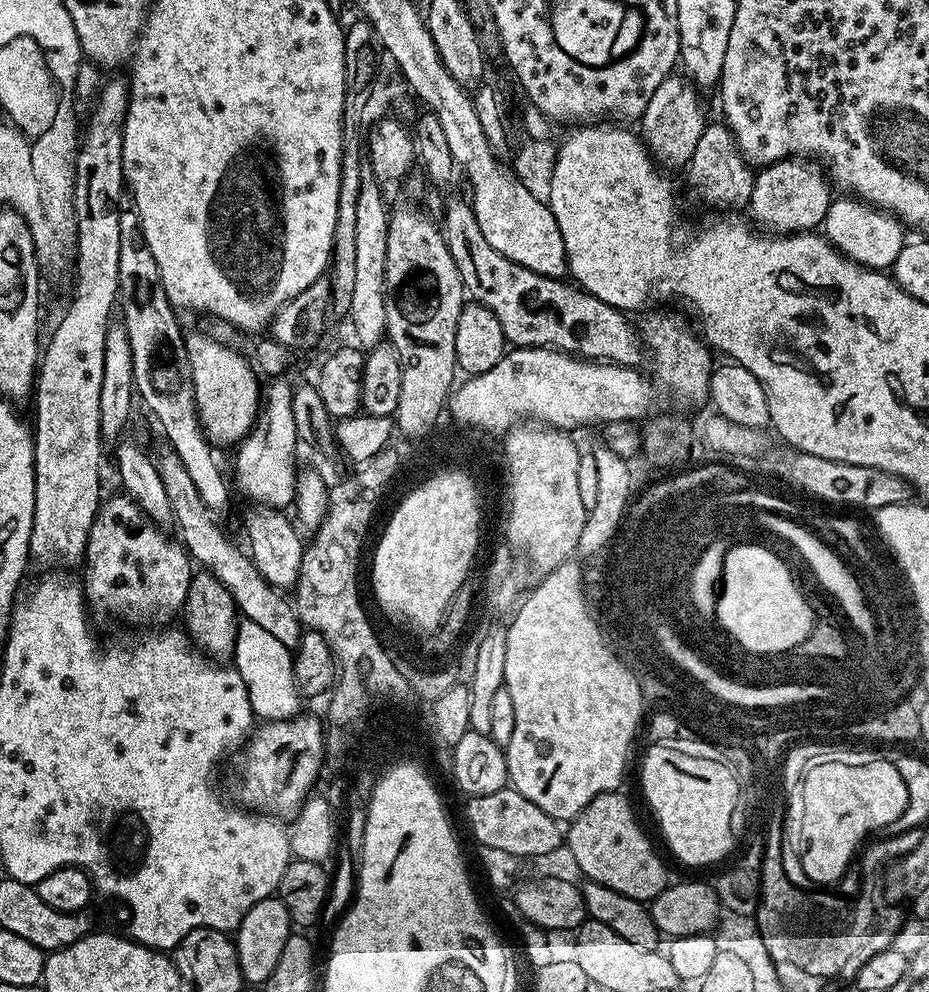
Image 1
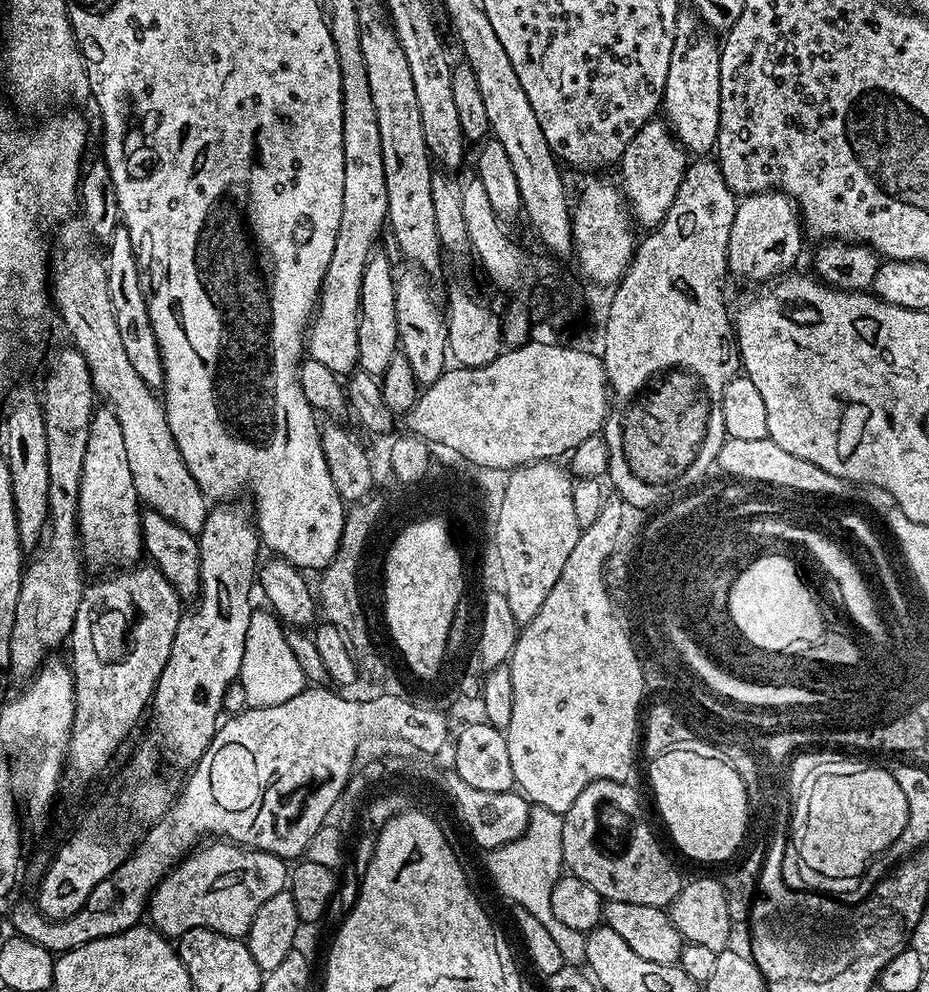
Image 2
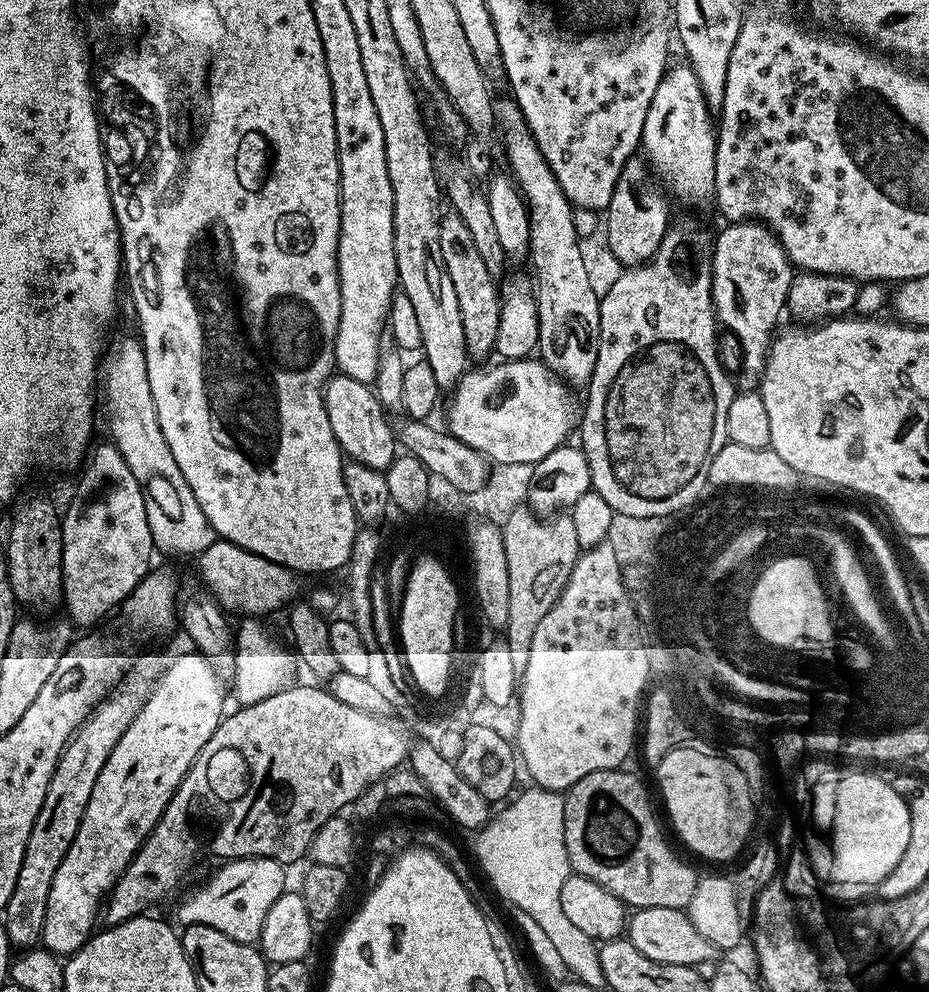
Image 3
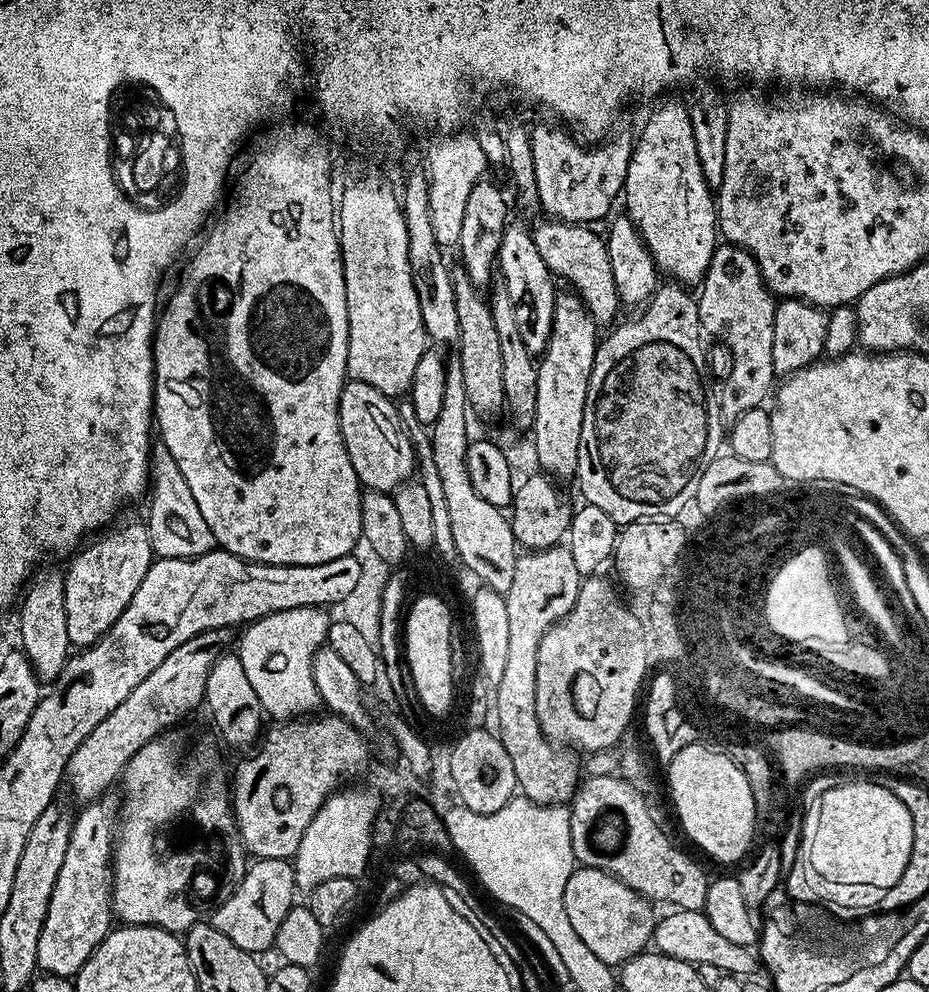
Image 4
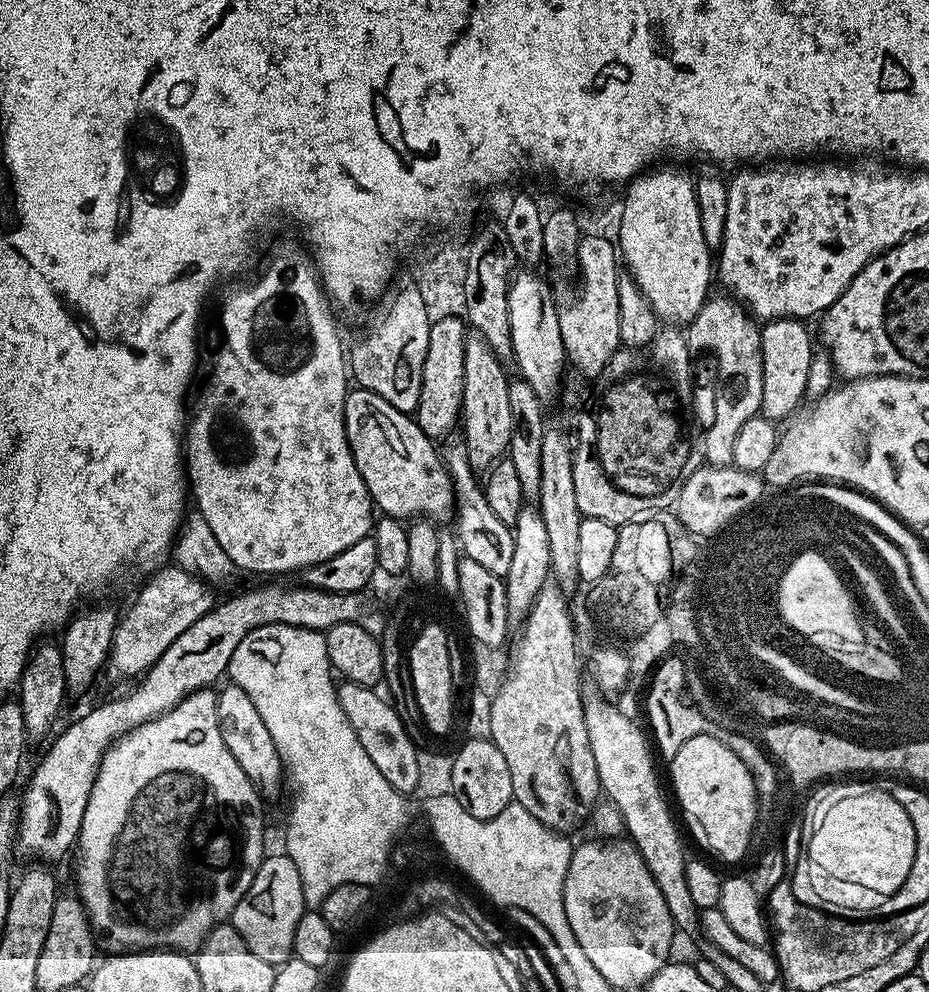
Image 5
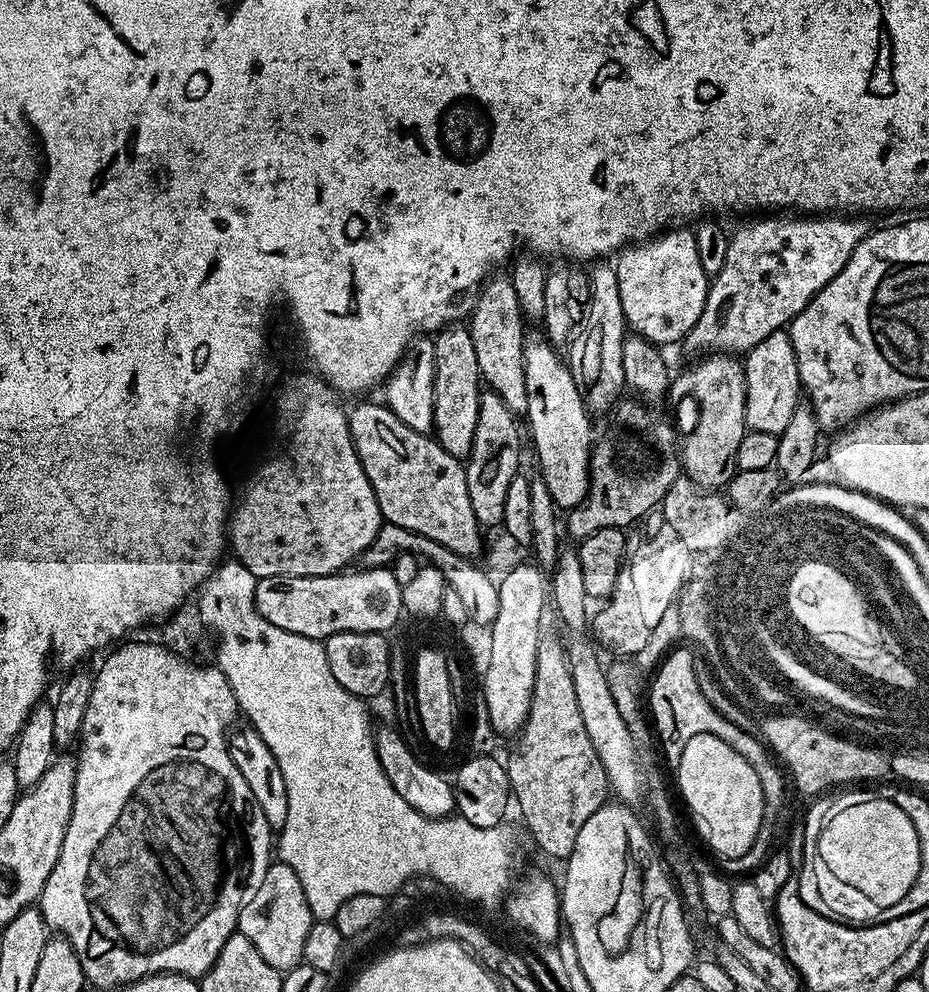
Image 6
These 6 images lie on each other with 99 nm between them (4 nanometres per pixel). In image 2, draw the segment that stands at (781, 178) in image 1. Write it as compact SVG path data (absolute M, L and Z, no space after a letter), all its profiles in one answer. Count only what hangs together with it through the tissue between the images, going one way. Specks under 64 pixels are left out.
M753 192L736 205L728 239L728 270L740 280L775 281L796 264L805 235L797 206L785 192Z

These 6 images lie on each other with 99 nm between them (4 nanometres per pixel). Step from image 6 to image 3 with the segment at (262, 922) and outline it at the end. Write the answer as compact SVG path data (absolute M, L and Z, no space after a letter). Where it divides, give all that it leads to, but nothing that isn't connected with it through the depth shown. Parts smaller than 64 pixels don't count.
M261 856L229 860L221 865L201 888L194 889L177 906L175 923L180 926L214 926L214 930L222 930L222 934L234 938L234 942L255 945L262 934L262 922L266 922L266 914L270 914L270 906L274 906L286 890L285 865Z

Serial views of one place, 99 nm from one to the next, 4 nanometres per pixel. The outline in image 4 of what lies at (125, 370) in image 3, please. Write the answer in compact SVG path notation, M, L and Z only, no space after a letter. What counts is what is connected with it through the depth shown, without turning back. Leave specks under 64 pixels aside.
M156 446L151 449L150 480L150 496L152 492L152 501L148 504L146 525L153 553L157 557L164 557L166 559L190 560L193 556L201 556L213 551L217 547L214 534L210 530L210 526L206 526L206 518L202 518L202 510L198 510L198 502L194 502L194 494L190 494L190 486L186 486L186 482L182 478L182 470L178 470L178 462L174 462L174 458L170 458L170 454L163 446Z

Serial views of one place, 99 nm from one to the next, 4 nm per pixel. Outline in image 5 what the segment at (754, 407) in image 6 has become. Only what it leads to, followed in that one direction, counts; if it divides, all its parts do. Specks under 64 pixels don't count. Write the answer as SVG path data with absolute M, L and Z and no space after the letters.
M785 318L767 321L760 328L762 346L762 404L759 415L768 420L784 422L805 401L807 371L810 369L814 344L803 319Z

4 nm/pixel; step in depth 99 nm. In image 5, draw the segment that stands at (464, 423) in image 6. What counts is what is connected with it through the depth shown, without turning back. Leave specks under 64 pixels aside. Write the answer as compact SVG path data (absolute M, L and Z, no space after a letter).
M448 317L430 323L430 342L426 346L426 362L422 362L422 390L418 394L414 419L422 433L433 442L451 437L455 433L452 431L455 428L457 431L461 423L462 386L466 374L464 328L466 329L466 324L461 317Z

